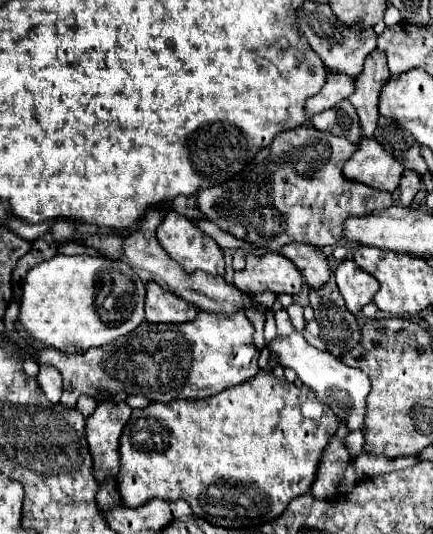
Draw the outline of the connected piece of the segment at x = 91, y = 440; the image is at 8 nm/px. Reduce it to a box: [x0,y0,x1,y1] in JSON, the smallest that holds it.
[85,403,131,483]

